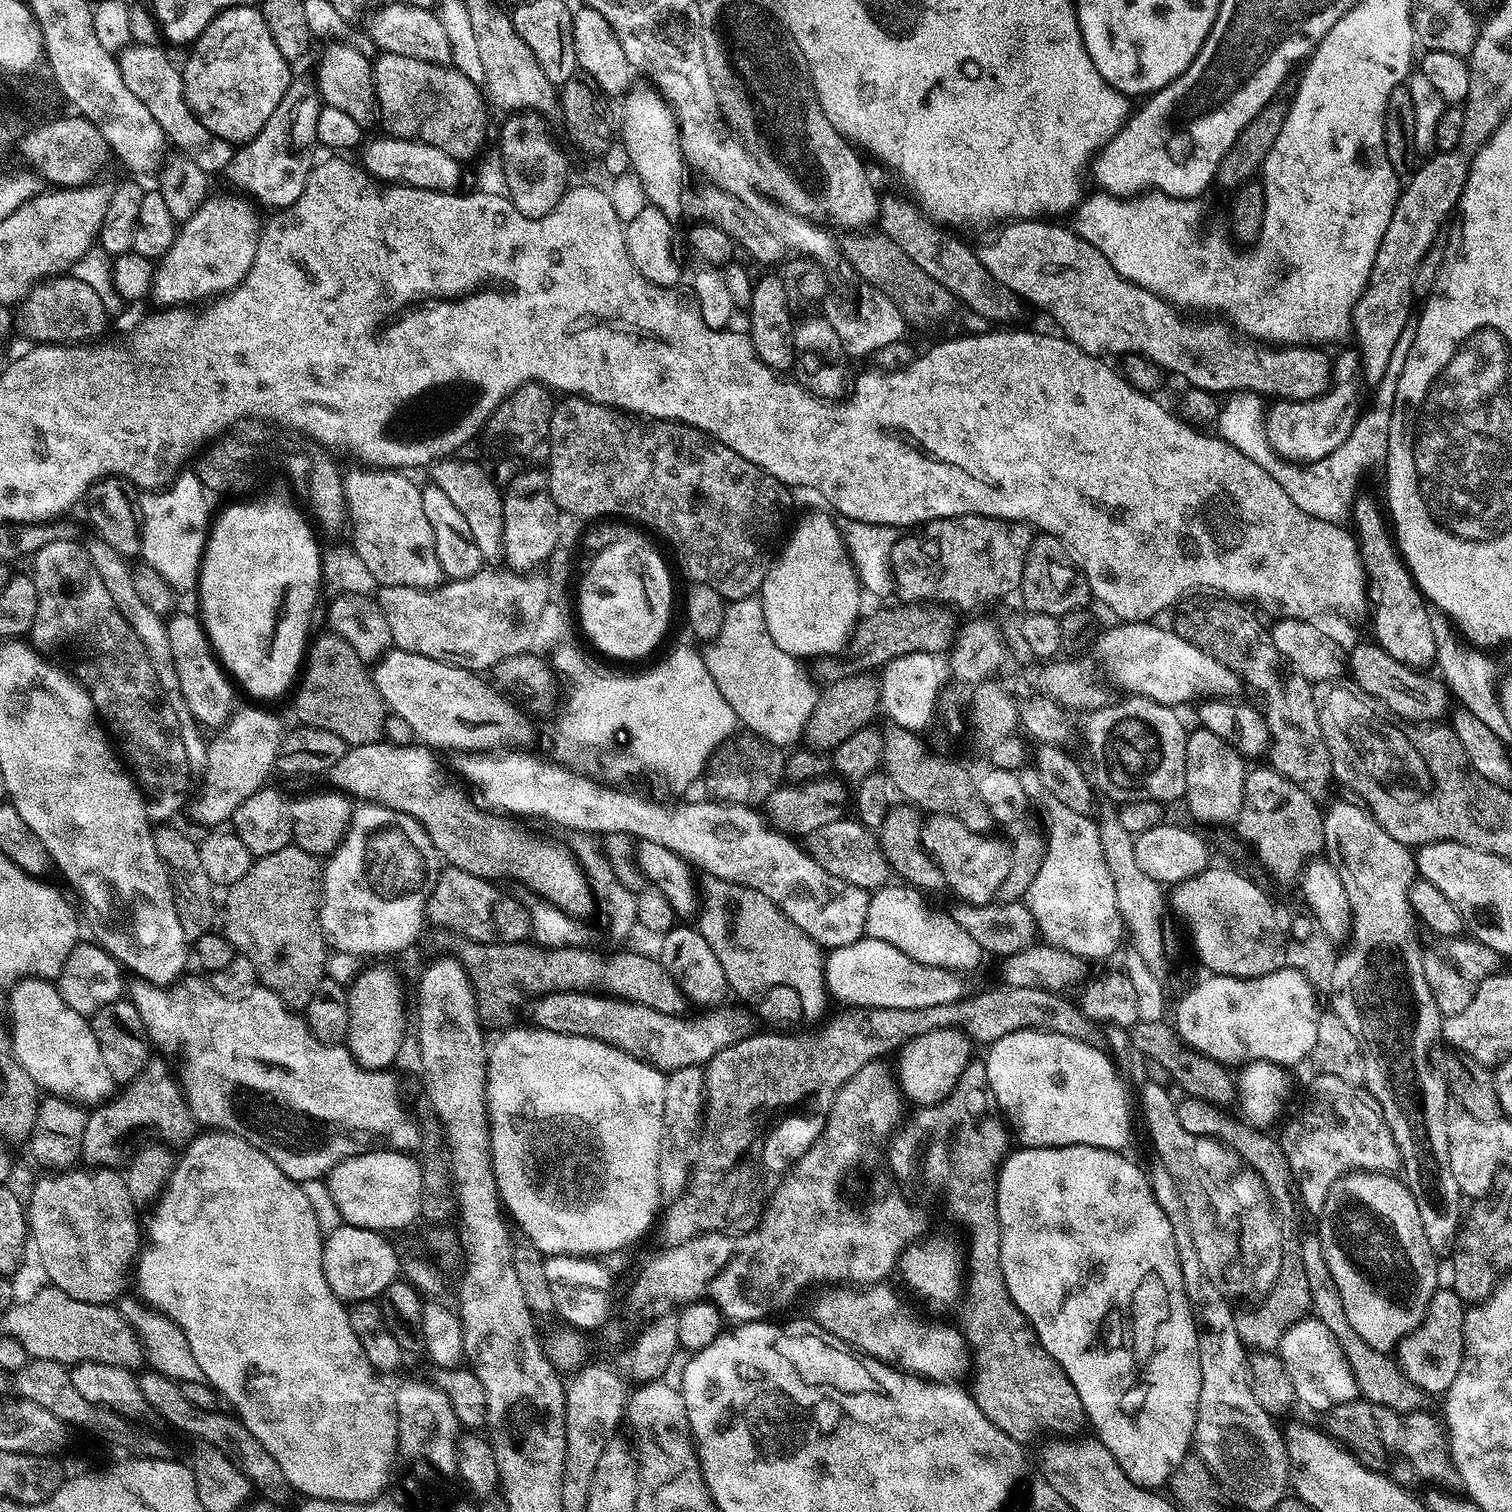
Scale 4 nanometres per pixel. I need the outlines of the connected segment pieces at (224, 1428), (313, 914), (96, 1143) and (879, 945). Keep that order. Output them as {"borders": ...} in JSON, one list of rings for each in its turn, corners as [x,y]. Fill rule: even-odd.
{"borders":[[[[144,1370],[139,1373],[141,1390],[149,1403],[150,1408],[165,1416],[174,1427],[182,1432],[189,1432],[197,1441],[204,1441],[213,1444],[229,1454],[234,1454],[234,1460],[239,1468],[246,1474],[246,1478],[257,1489],[260,1488],[265,1497],[273,1502],[284,1502],[290,1493],[290,1485],[286,1474],[282,1472],[282,1466],[278,1466],[278,1462],[274,1462],[274,1454],[270,1454],[270,1450],[266,1450],[266,1446],[262,1446],[262,1442],[258,1442],[258,1438],[254,1438],[254,1434],[250,1434],[250,1430],[240,1417],[231,1411],[202,1410],[198,1406],[194,1406],[194,1402],[190,1402],[182,1394],[180,1384],[172,1380],[170,1377],[155,1371]]],[[[289,846],[282,850],[274,850],[274,854],[266,854],[265,856],[255,857],[250,866],[250,870],[246,870],[246,874],[242,874],[242,878],[238,878],[238,882],[227,885],[224,896],[224,925],[222,931],[224,937],[236,947],[237,953],[246,958],[250,958],[250,962],[254,962],[254,970],[258,974],[260,984],[268,988],[274,994],[278,994],[278,998],[282,998],[282,1002],[287,1008],[293,1010],[307,1009],[310,1002],[310,994],[314,994],[314,990],[318,990],[318,982],[326,979],[326,972],[324,972],[324,963],[328,960],[328,948],[324,945],[324,936],[326,937],[326,928],[322,923],[320,914],[320,905],[322,903],[322,864],[319,859],[310,854],[306,854],[306,850]]],[[[149,1059],[147,1066],[133,1080],[123,1085],[115,1098],[88,1112],[80,1151],[83,1163],[88,1163],[85,1165],[93,1169],[120,1170],[136,1155],[136,1140],[147,1141],[151,1138],[173,1150],[183,1150],[196,1139],[198,1125],[173,1069],[171,1072],[163,1064],[163,1059],[156,1059]]],[[[869,936],[831,949],[824,962],[824,985],[829,995],[849,1007],[922,1010],[922,1006],[942,1006],[965,995],[960,980],[957,973],[920,964],[896,946]]]]}

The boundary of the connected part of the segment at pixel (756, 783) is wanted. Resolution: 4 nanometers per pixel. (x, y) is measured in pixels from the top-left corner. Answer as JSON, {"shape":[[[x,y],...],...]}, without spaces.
{"shape":[[[744,730],[731,736],[724,744],[716,747],[716,752],[708,760],[702,777],[702,784],[708,787],[707,795],[717,802],[726,804],[763,805],[764,800],[775,788],[781,787],[785,779],[785,753],[777,745],[753,736]]]}

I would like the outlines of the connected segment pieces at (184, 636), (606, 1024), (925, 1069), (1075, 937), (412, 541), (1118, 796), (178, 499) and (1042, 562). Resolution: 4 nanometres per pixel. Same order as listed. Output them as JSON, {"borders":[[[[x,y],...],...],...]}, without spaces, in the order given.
{"borders":[[[[176,610],[167,617],[166,623],[170,634],[170,654],[174,654],[174,670],[178,670],[178,686],[182,686],[182,698],[186,698],[186,706],[190,706],[193,718],[204,726],[227,724],[234,712],[234,684],[212,651],[212,643],[204,631],[201,617]]],[[[558,992],[539,998],[532,1008],[533,1023],[537,1027],[567,1036],[593,1037],[645,1060],[667,1074],[683,1066],[705,1065],[718,1050],[742,1041],[757,1031],[756,1014],[754,1016],[744,1006],[730,1005],[708,1008],[703,1011],[704,1014],[694,1016],[670,1015],[651,1010],[628,998],[590,992]]],[[[951,1028],[950,1030],[930,1030],[930,1034],[922,1034],[906,1042],[903,1048],[899,1049],[895,1057],[896,1066],[894,1065],[894,1077],[899,1090],[905,1097],[908,1096],[913,1100],[913,1105],[927,1106],[937,1104],[945,1100],[954,1090],[956,1083],[962,1078],[962,1070],[974,1059],[973,1041],[968,1039],[968,1035]]],[[[1058,803],[1049,805],[1048,820],[1052,826],[1046,830],[1045,857],[1026,895],[1037,933],[1048,944],[1085,961],[1112,956],[1120,939],[1125,939],[1126,929],[1114,898],[1114,878],[1110,878],[1106,858],[1102,858],[1097,821]]],[[[356,468],[345,477],[345,496],[348,500],[349,519],[356,520],[353,549],[364,560],[377,583],[383,587],[408,585],[411,588],[434,588],[443,579],[437,551],[434,550],[434,534],[423,513],[421,487],[410,480],[407,473],[393,469]]],[[[1135,694],[1129,695],[1127,698],[1120,698],[1117,704],[1105,702],[1098,708],[1091,709],[1087,713],[1088,721],[1084,724],[1084,736],[1092,743],[1092,756],[1096,759],[1096,776],[1094,775],[1095,783],[1098,785],[1099,791],[1104,791],[1110,799],[1116,800],[1120,804],[1129,804],[1135,800],[1159,800],[1161,802],[1169,802],[1168,800],[1179,801],[1183,797],[1186,786],[1186,742],[1188,741],[1189,729],[1184,728],[1182,721],[1176,717],[1177,709],[1167,704],[1159,704],[1156,700],[1147,700],[1145,696]]],[[[185,471],[175,479],[176,488],[172,496],[160,498],[149,490],[139,493],[140,556],[143,563],[154,566],[154,570],[166,578],[173,593],[195,593],[200,583],[200,563],[204,561],[204,546],[210,531],[210,516],[208,520],[208,508],[204,505],[206,492],[195,471]]],[[[1047,534],[1033,535],[1018,592],[1019,595],[1024,595],[1024,604],[1029,613],[1037,612],[1058,617],[1085,607],[1089,603],[1087,600],[1090,600],[1088,579],[1084,577],[1072,553],[1068,551],[1064,541]]]]}

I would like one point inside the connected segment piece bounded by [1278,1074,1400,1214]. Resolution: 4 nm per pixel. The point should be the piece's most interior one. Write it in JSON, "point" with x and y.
{"point":[1341,1129]}

